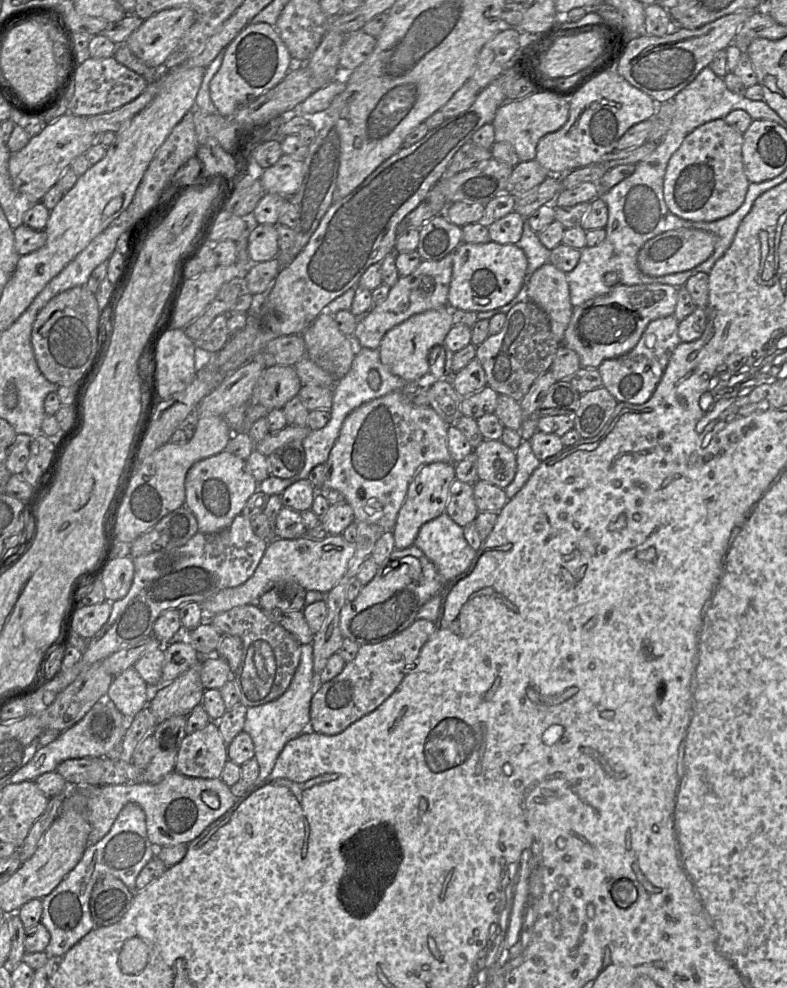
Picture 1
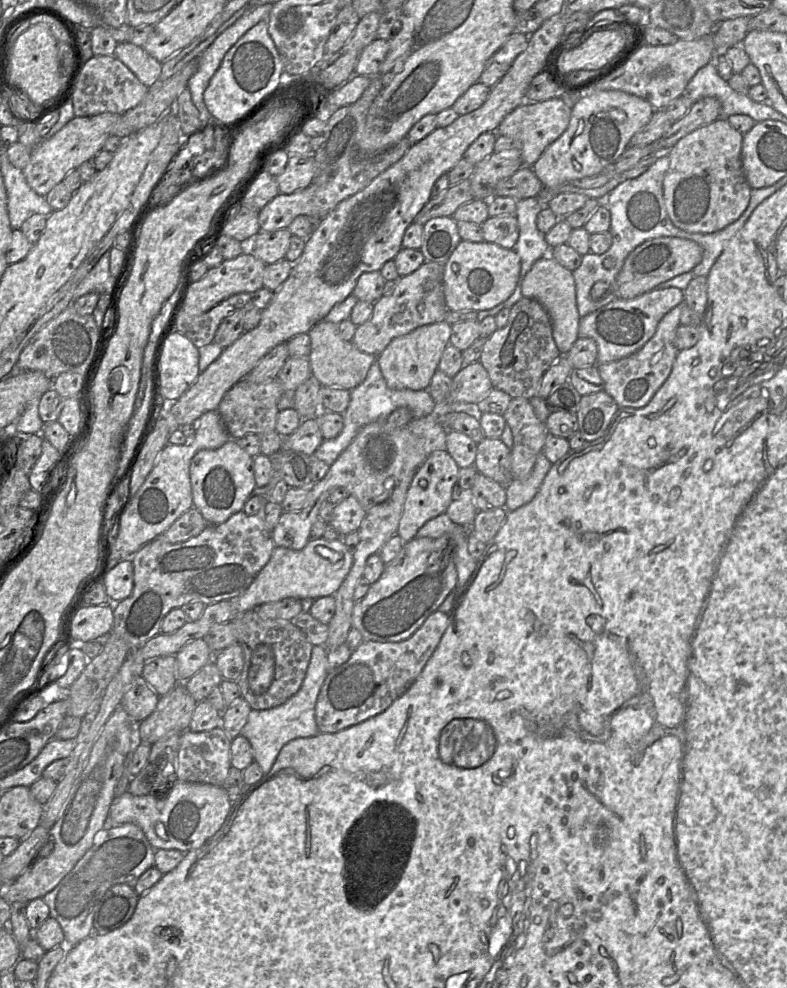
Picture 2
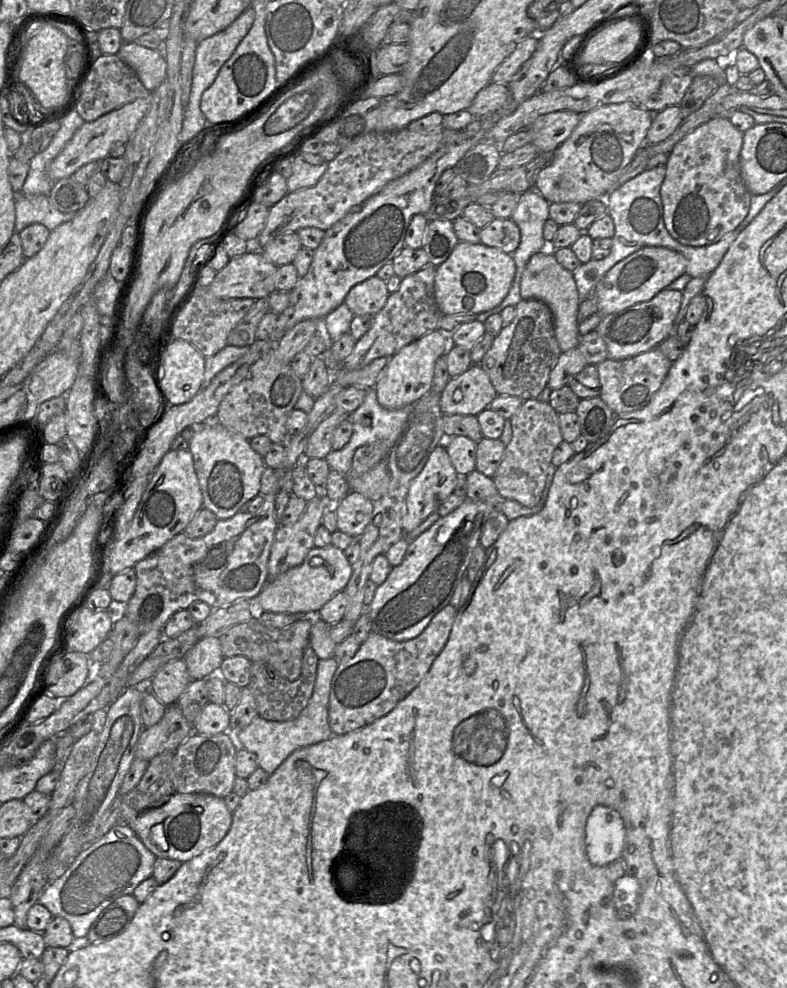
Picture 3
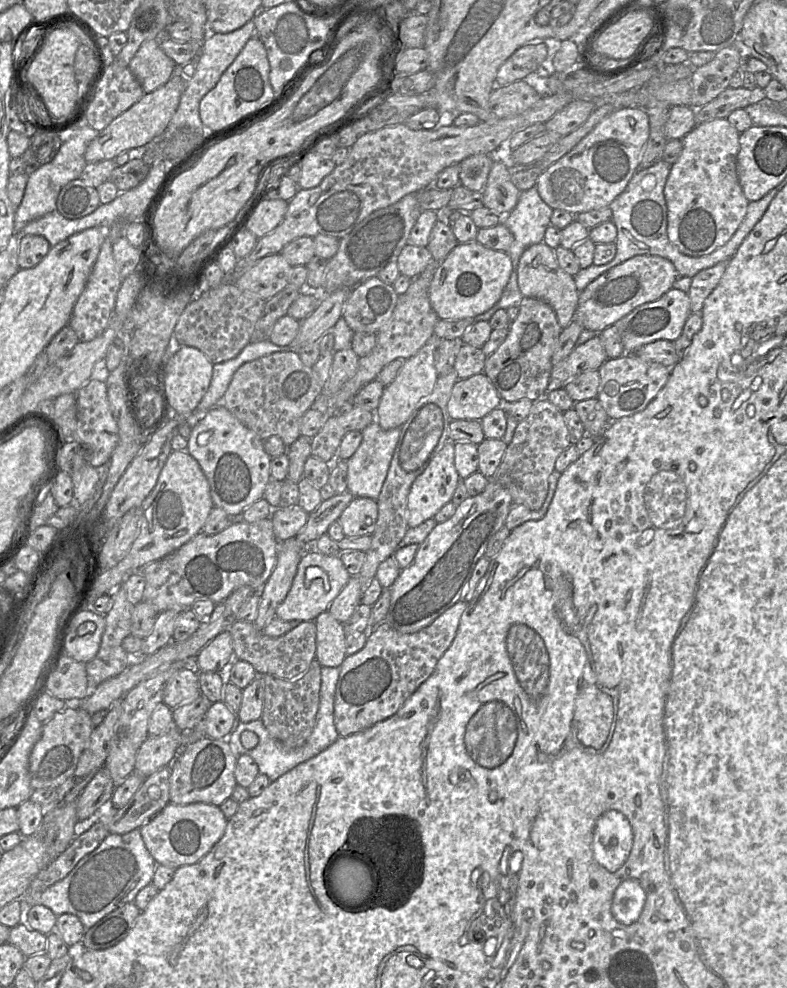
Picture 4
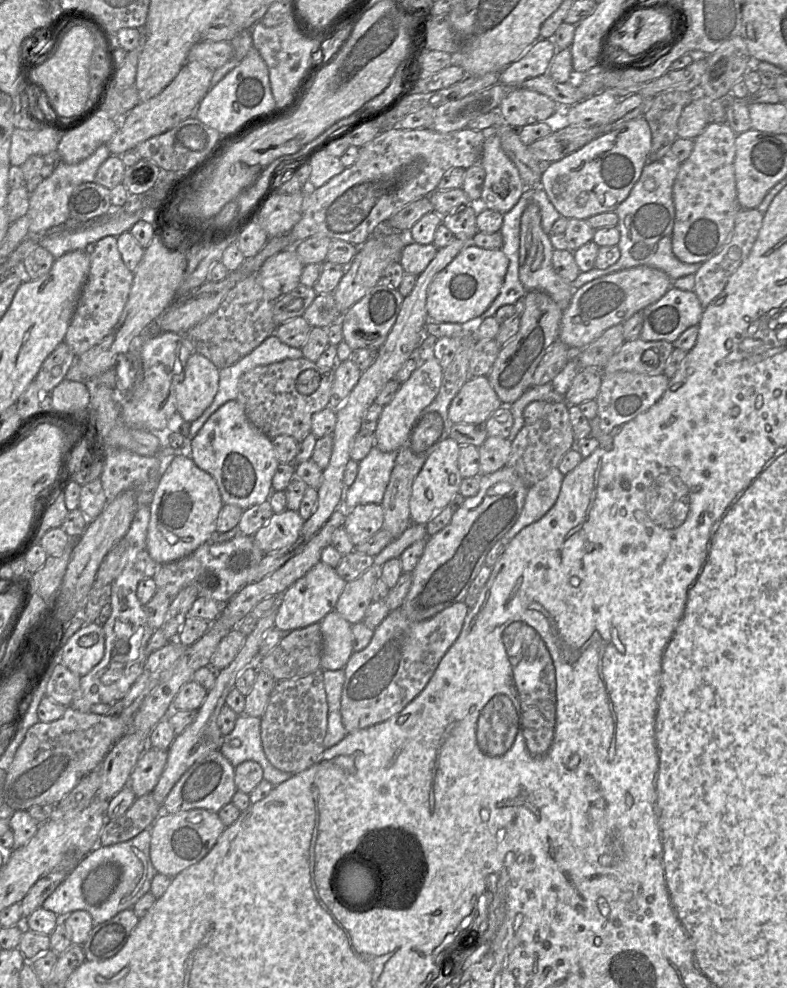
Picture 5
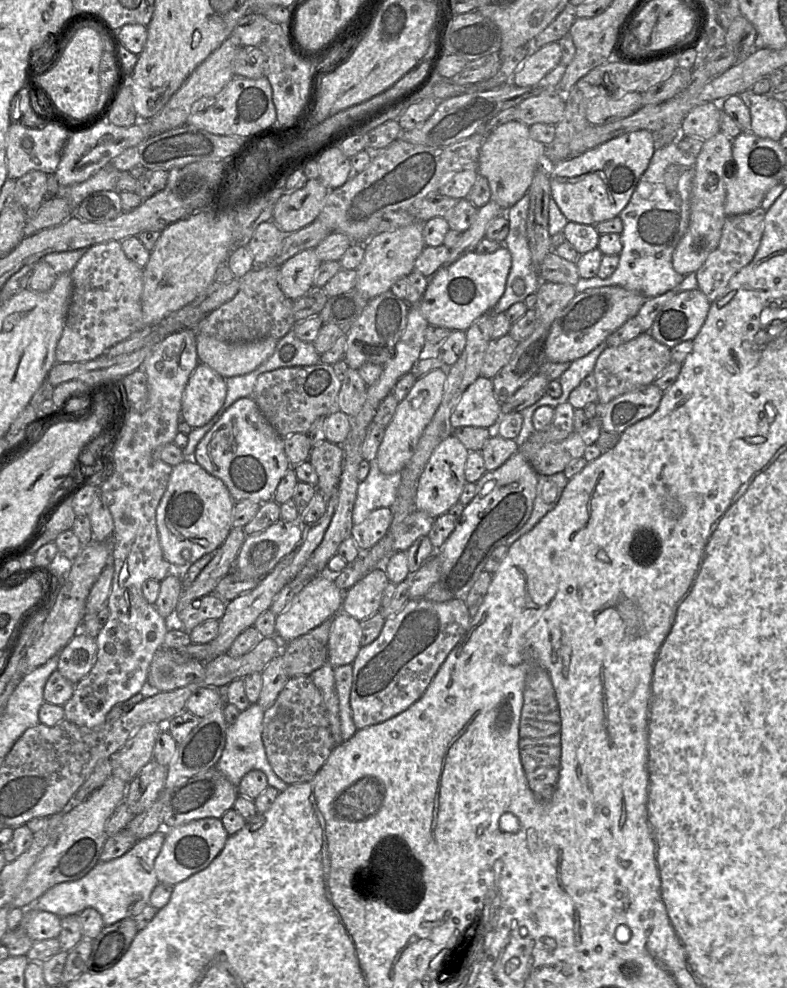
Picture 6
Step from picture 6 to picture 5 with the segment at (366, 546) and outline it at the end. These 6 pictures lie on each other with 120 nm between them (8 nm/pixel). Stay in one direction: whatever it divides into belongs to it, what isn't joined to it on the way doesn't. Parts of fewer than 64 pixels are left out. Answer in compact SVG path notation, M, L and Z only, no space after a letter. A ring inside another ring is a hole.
M360 504L346 512L343 528L354 545L360 544L382 529L384 512L381 504Z

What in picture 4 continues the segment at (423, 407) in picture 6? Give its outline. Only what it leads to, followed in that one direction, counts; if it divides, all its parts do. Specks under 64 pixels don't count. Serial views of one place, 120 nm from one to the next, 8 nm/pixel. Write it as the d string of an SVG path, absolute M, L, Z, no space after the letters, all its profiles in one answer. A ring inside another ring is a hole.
M433 335L426 344L412 357L406 359L395 379L384 387L376 408L378 423L382 429L401 427L409 418L418 402L433 390L439 377L434 365L434 351L442 340Z

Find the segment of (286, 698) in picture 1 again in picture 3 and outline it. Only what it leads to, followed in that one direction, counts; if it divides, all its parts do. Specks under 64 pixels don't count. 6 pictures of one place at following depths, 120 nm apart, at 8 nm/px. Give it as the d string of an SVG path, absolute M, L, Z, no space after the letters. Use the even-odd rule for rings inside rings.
M335 658L318 660L312 696L297 718L280 722L265 720L258 715L248 726L233 733L237 744L256 756L258 767L268 776L295 750L327 740L333 735L328 721L328 706L331 681L338 664Z

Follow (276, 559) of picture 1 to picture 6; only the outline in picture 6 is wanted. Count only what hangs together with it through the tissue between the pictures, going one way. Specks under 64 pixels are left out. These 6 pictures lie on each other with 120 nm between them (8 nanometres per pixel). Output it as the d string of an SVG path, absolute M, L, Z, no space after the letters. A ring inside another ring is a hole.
M321 573L309 581L303 589L294 596L290 604L277 614L275 631L285 641L291 641L322 624L325 620L333 618L342 611L344 592L334 583L333 575Z

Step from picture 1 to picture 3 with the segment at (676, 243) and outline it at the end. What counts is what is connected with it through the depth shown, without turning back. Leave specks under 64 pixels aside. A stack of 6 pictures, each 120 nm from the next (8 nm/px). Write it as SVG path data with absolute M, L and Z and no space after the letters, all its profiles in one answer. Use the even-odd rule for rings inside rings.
M643 247L615 264L596 284L594 294L602 316L621 312L635 304L651 300L674 280L686 273L685 257L665 247Z

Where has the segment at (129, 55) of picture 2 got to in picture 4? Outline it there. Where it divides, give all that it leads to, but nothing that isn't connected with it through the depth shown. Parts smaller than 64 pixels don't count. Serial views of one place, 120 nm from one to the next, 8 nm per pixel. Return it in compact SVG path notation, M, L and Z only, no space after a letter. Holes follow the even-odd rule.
M166 28L162 34L143 42L128 65L144 93L153 92L163 86L175 73L175 62L160 48L164 37L167 37Z

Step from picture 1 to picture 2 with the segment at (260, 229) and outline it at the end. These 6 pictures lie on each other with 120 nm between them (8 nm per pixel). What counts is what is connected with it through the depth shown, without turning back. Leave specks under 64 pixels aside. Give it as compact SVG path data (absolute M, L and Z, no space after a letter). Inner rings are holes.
M287 228L273 232L260 231L251 241L250 254L267 264L285 259L292 234Z

